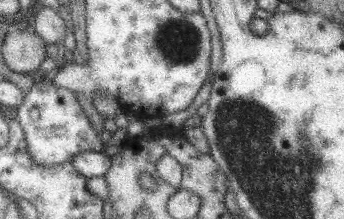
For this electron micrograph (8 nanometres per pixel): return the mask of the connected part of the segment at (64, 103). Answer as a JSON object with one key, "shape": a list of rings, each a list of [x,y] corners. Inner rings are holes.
{"shape":[[[49,77],[39,78],[24,95],[24,102],[17,109],[17,120],[23,128],[33,162],[43,168],[71,162],[75,155],[83,151],[103,152],[106,147],[103,144],[106,138],[92,128],[76,93],[63,87],[55,87]]]}

